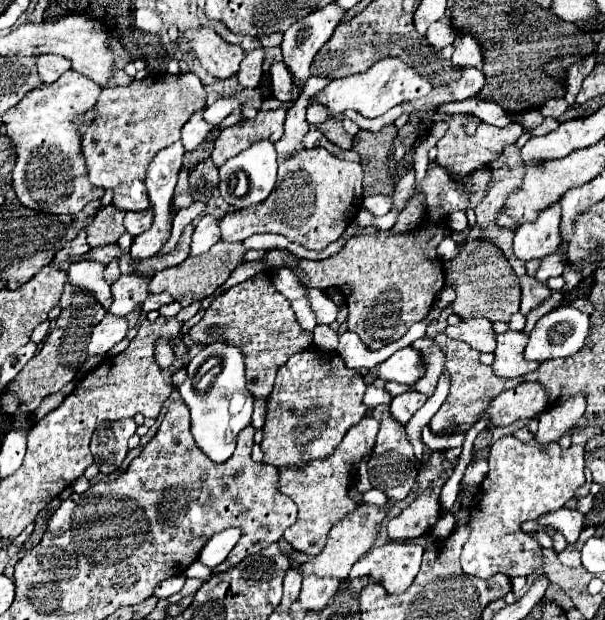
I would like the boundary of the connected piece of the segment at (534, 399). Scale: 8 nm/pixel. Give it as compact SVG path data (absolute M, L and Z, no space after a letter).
M519 383L513 389L507 389L497 399L493 399L493 405L481 415L491 417L491 423L495 427L511 425L517 419L529 419L541 415L549 407L549 395L545 393L545 387L541 383Z

